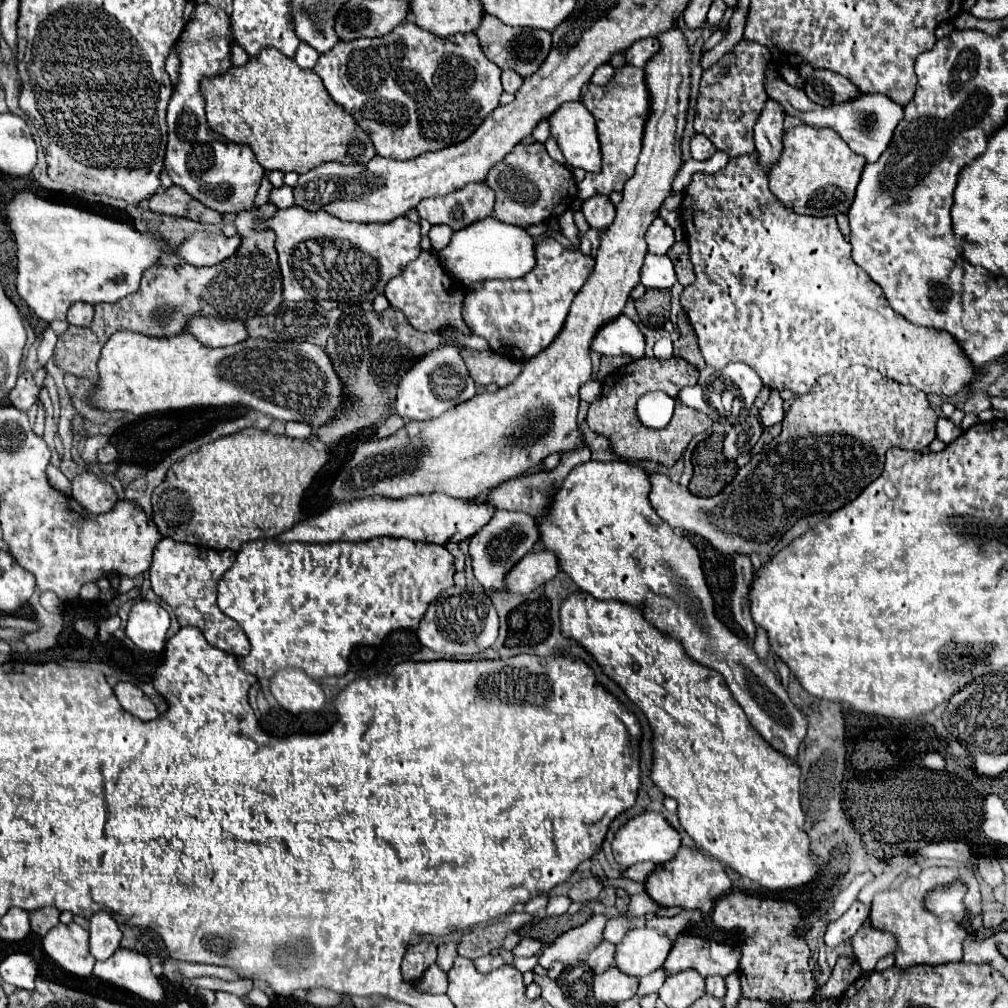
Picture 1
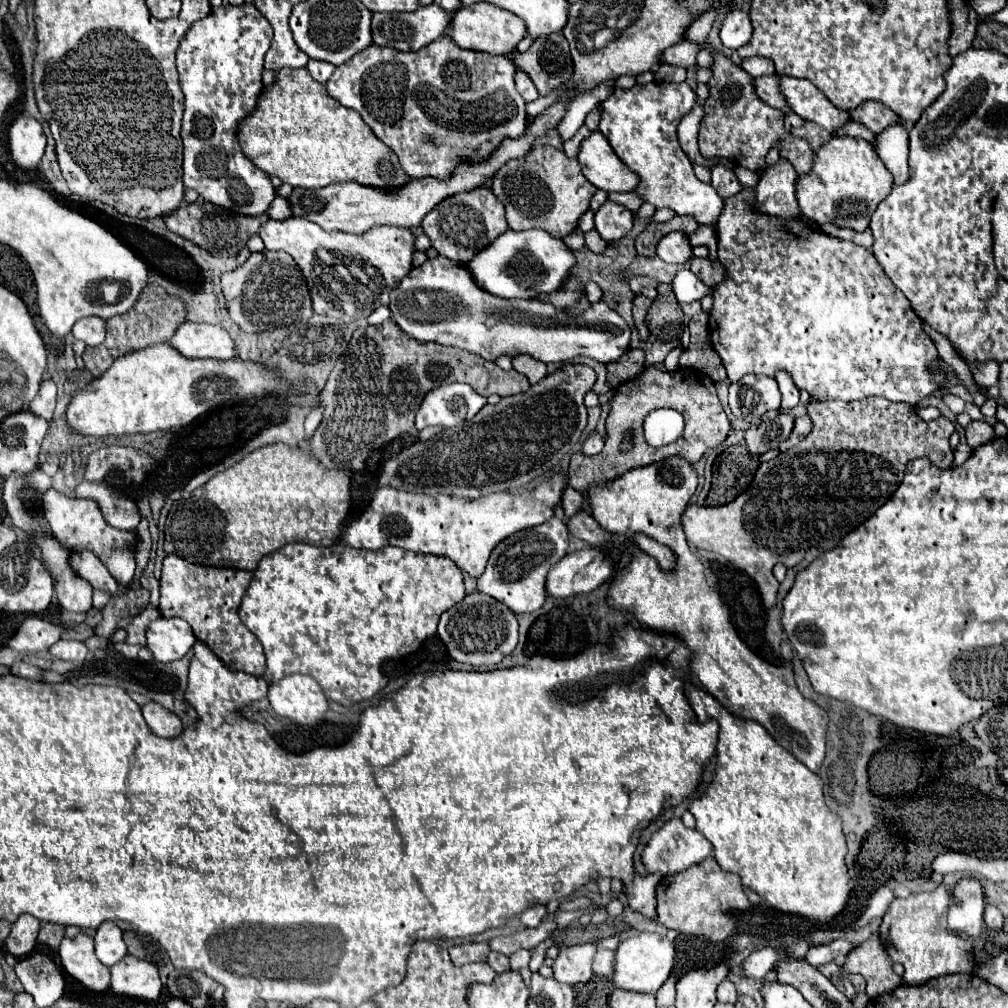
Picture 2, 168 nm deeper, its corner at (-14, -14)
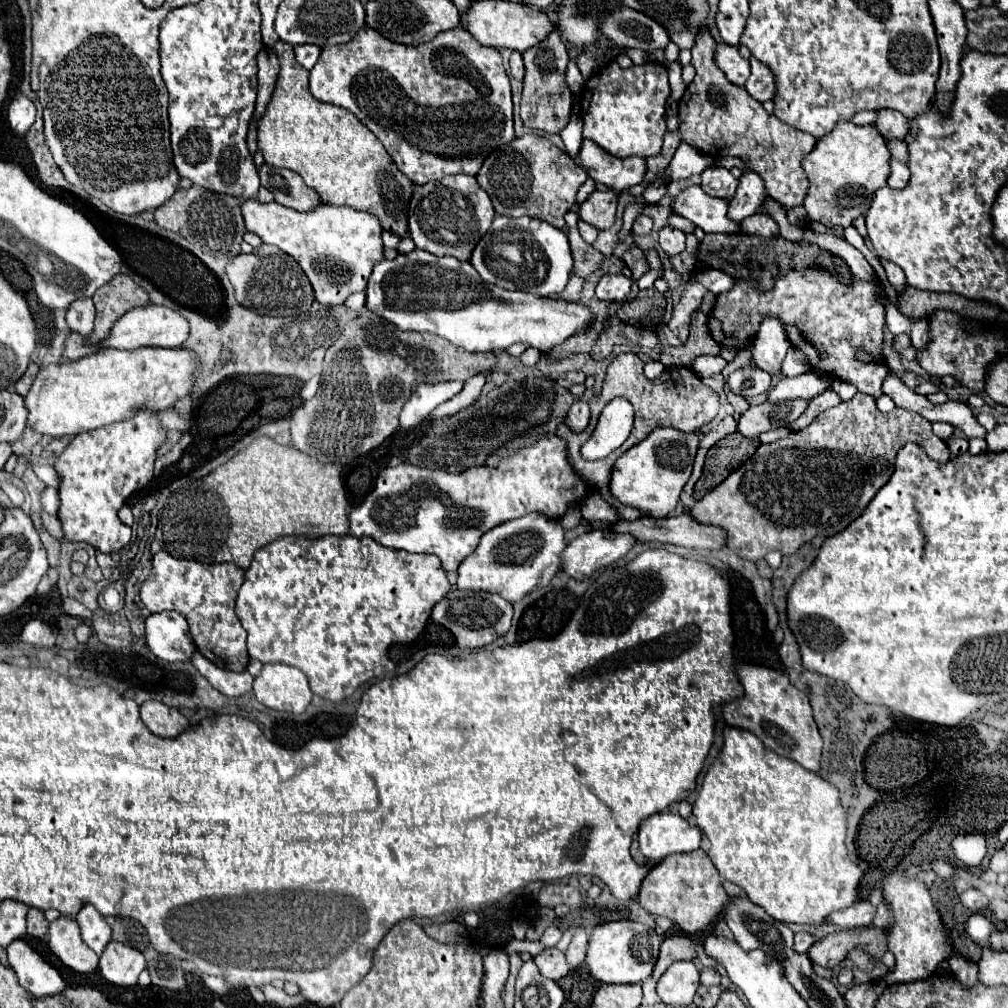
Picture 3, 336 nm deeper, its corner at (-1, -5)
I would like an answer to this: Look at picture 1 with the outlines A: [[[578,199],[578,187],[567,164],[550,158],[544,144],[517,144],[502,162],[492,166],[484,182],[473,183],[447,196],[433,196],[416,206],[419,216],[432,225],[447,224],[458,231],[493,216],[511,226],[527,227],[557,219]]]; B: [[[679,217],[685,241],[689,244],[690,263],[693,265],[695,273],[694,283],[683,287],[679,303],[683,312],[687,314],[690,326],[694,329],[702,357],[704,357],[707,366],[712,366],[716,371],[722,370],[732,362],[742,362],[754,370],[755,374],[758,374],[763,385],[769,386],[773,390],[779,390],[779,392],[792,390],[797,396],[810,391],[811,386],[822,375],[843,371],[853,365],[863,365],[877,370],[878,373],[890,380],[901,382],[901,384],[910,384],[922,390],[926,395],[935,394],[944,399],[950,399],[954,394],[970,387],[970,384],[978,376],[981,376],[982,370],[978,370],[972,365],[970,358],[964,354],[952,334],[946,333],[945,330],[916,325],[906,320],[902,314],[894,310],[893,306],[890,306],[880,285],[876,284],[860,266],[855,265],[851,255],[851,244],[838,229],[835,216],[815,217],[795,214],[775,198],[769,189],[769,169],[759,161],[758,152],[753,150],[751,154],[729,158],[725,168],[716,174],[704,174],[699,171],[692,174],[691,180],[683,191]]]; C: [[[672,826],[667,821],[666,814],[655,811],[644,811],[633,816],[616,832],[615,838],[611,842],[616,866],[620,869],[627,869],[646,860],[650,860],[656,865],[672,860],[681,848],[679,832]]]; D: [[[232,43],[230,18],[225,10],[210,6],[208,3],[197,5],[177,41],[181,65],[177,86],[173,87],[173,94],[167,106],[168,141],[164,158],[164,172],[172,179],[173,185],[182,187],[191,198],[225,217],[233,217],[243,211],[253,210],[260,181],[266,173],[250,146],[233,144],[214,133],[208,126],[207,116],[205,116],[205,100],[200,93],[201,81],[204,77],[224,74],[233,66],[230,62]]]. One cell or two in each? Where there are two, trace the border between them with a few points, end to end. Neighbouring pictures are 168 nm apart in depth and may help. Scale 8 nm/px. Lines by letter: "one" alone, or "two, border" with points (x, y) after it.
A: two, border (485, 181), (494, 193), (493, 215)
B: one
C: one
D: one

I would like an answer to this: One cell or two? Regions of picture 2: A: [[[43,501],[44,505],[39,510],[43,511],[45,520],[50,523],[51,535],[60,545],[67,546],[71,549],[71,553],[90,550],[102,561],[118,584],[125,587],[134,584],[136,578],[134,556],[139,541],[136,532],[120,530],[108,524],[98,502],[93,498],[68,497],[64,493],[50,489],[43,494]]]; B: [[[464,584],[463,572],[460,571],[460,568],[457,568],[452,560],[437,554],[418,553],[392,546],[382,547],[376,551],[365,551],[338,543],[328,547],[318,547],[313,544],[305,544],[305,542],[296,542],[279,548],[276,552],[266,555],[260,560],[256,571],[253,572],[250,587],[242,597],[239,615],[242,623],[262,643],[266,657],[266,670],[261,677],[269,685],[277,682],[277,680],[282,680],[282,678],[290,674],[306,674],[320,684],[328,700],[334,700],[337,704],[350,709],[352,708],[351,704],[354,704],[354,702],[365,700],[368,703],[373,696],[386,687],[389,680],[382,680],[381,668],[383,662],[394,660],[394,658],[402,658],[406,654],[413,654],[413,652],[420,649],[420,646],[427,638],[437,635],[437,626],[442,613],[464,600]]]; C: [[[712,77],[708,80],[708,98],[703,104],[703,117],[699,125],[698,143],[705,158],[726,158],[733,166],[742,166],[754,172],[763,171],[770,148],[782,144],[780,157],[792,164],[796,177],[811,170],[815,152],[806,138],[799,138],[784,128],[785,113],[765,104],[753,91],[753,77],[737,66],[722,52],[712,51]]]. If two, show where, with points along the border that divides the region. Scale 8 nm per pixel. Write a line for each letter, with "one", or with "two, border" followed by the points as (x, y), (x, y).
A: one
B: one
C: one

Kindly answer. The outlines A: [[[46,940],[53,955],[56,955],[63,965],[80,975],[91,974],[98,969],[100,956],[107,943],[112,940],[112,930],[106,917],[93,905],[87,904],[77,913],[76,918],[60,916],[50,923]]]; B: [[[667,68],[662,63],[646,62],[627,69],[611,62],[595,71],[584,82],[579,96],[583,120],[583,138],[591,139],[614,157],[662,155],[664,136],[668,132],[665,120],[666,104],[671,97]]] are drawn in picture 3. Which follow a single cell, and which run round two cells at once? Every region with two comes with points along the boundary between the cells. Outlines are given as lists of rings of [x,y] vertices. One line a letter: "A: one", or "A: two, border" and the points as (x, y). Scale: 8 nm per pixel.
A: two, border (76, 918), (80, 937), (100, 955)
B: one

